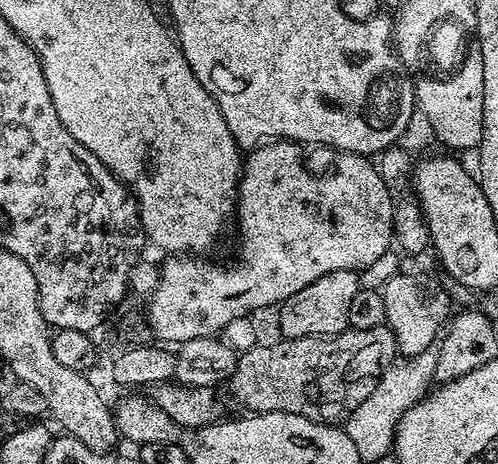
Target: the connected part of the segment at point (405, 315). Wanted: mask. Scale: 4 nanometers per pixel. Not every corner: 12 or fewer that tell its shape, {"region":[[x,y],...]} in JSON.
{"region":[[427,275],[383,287],[386,326],[403,357],[429,351],[452,314]]}

